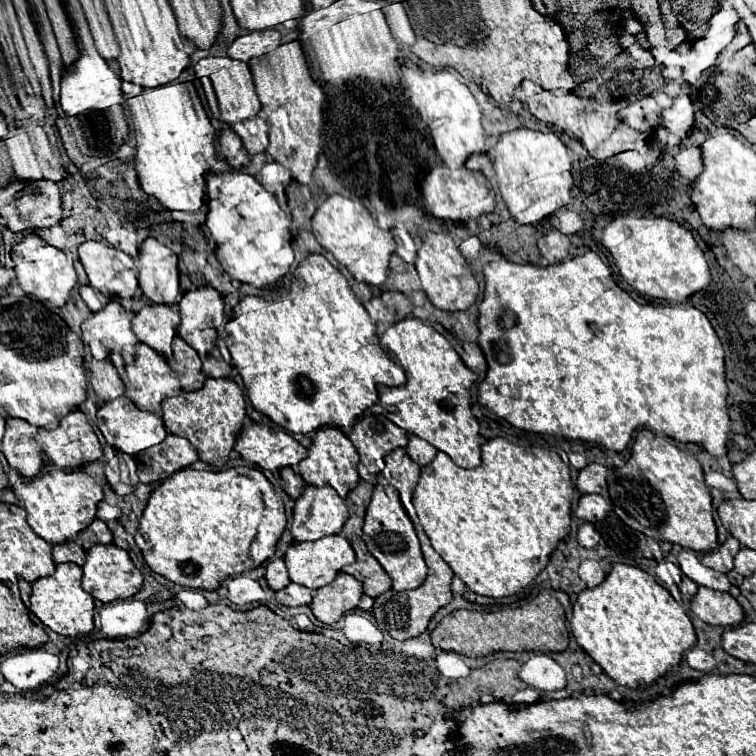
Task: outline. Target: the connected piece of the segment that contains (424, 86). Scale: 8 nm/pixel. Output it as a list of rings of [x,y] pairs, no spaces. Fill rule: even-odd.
[[[411,68],[403,70],[403,86],[411,104],[419,110],[421,120],[429,126],[433,146],[447,168],[457,170],[465,164],[465,160],[485,150],[483,126],[481,126],[481,108],[469,88],[459,82],[449,70],[439,72],[415,72]]]

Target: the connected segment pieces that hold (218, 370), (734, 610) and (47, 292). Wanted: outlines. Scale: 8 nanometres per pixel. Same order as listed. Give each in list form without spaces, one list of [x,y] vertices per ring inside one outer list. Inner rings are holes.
[[[212,355],[203,361],[203,373],[208,378],[221,378],[229,374],[230,364],[224,362],[222,358],[216,358]]]
[[[699,586],[699,592],[691,602],[691,610],[703,622],[711,626],[723,626],[723,628],[737,626],[745,618],[743,608],[729,592],[715,592],[705,586]]]
[[[29,234],[19,244],[13,246],[11,258],[15,262],[17,282],[25,294],[33,294],[37,300],[47,300],[53,306],[67,304],[67,300],[71,296],[71,288],[77,284],[77,272],[75,272],[71,256],[67,256],[63,250],[49,246],[37,234]]]

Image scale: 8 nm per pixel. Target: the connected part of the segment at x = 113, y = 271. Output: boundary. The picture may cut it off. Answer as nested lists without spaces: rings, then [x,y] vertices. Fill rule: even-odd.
[[[103,242],[79,246],[79,260],[89,284],[109,298],[131,298],[139,294],[137,268],[129,254]]]

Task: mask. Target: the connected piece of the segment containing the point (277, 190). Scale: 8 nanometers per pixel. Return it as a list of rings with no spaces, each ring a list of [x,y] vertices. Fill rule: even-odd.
[[[269,160],[269,162],[261,168],[261,184],[265,186],[267,192],[271,192],[271,194],[277,198],[277,202],[279,202],[279,206],[281,206],[283,210],[287,210],[285,188],[289,186],[289,182],[291,182],[291,172],[289,172],[285,166],[281,166],[279,162]]]

